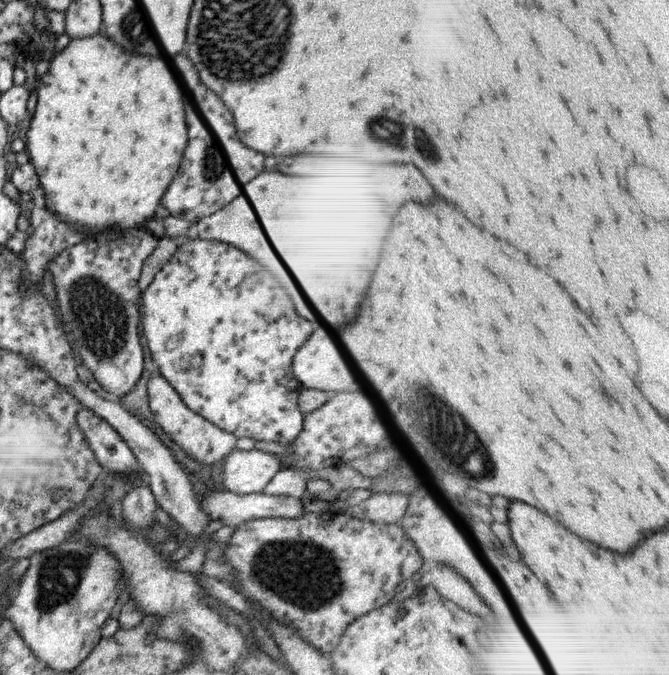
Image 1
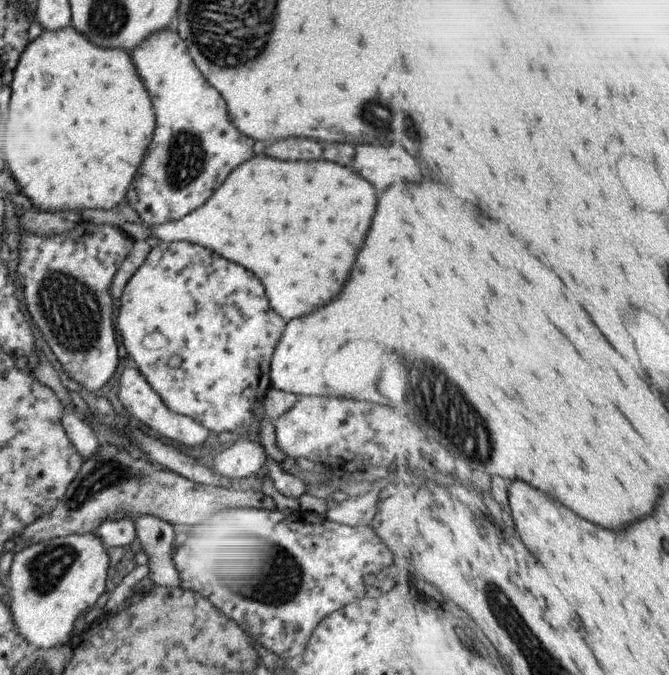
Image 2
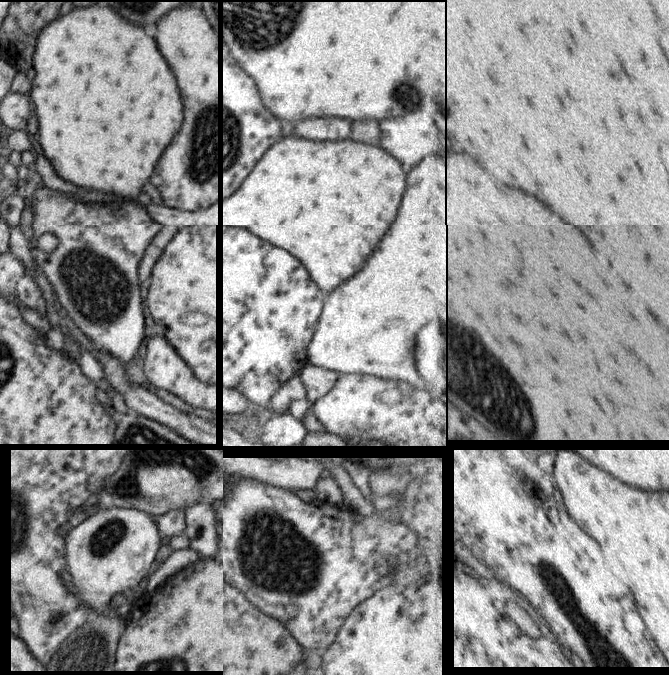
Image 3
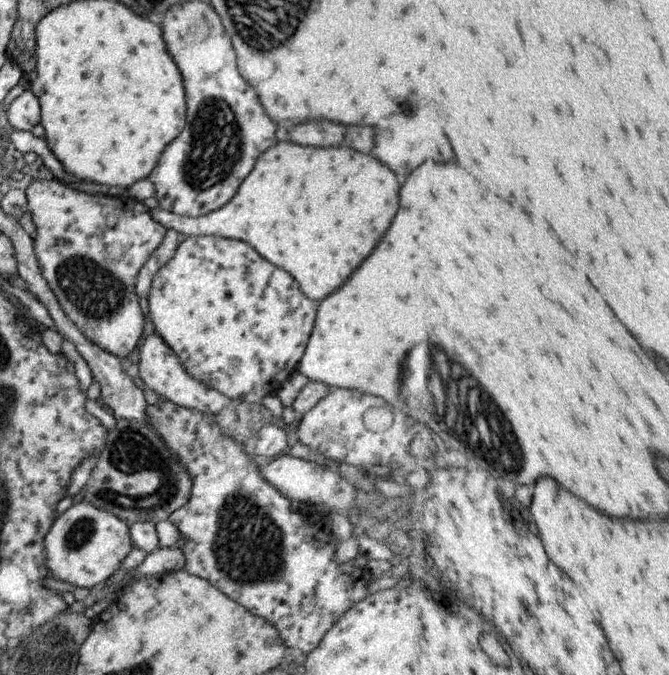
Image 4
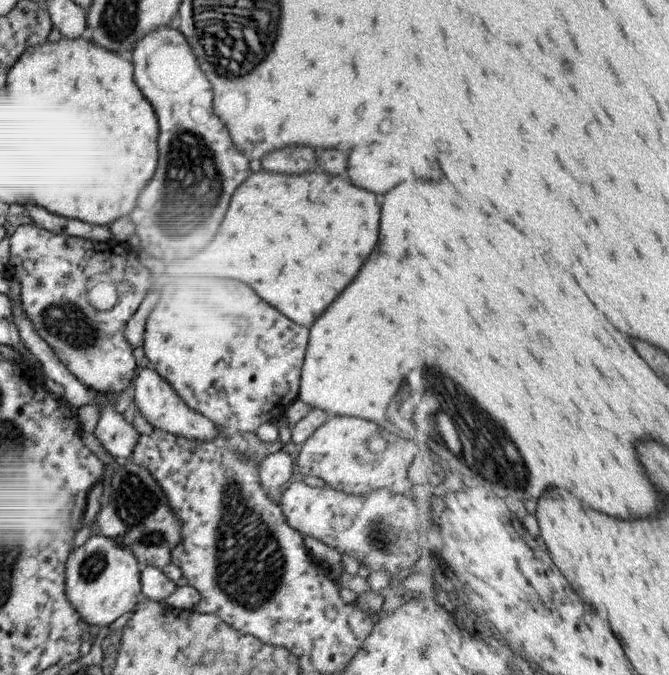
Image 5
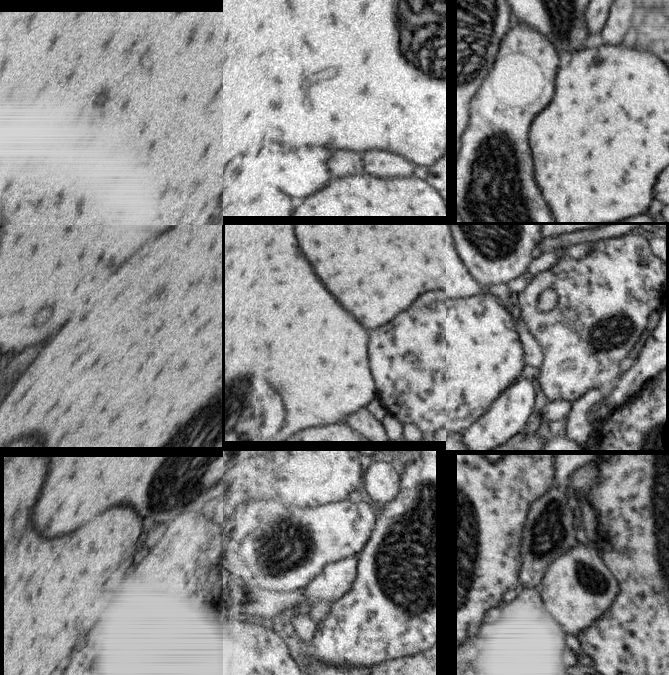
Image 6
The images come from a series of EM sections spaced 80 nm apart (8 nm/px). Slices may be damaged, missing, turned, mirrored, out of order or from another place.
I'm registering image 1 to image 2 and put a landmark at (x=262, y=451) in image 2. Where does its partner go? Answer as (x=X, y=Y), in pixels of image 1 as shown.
(x=292, y=450)

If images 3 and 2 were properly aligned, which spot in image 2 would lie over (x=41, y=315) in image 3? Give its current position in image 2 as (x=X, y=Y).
(x=14, y=335)

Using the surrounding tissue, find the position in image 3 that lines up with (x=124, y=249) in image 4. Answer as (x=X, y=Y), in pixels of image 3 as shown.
(x=123, y=241)

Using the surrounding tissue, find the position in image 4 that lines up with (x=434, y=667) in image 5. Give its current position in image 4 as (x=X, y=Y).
(x=418, y=646)

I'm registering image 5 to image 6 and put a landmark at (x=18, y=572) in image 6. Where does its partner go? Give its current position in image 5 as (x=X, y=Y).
(x=659, y=550)

